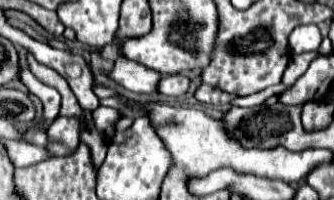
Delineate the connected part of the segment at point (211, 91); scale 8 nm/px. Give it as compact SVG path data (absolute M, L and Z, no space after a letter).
M202 84L196 92L194 92L194 98L202 104L228 104L232 100L230 94L218 90L218 88L212 88L212 86L206 86Z

